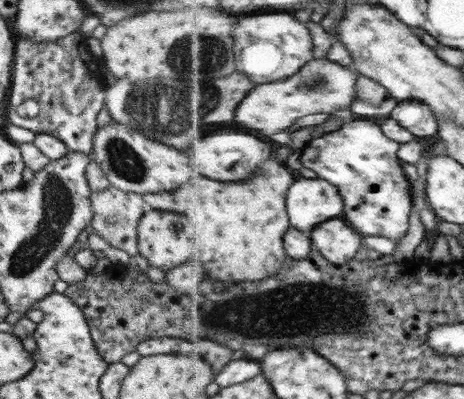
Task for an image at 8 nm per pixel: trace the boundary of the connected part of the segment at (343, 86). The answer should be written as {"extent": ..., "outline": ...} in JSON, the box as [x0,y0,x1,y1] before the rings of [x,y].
{"extent":[235,59,360,136],"outline":[[[314,59],[291,77],[280,79],[271,84],[257,86],[243,106],[239,106],[239,118],[235,118],[239,124],[243,124],[249,130],[261,130],[265,136],[279,134],[293,124],[297,124],[299,118],[309,114],[327,114],[343,108],[350,108],[357,97],[357,79],[360,73],[353,72],[351,68],[327,59]]]}

